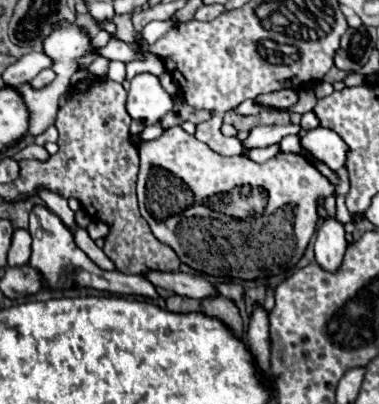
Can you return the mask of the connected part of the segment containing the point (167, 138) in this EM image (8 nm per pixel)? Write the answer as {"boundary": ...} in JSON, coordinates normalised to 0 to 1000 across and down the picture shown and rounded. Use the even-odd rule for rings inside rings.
{"boundary":[[[451,312],[446,317],[446,327],[430,327],[414,347],[398,347],[375,354],[367,366],[367,389],[369,389],[369,413],[367,431],[361,443],[361,485],[367,485],[367,520],[372,520],[372,535],[388,545],[388,554],[398,559],[398,569],[404,569],[404,579],[409,579],[409,589],[414,594],[425,594],[430,604],[441,604],[441,609],[451,609],[462,624],[467,624],[467,634],[472,634],[472,644],[478,649],[488,649],[493,658],[504,658],[509,668],[520,668],[520,673],[530,673],[530,678],[546,678],[546,683],[567,683],[567,688],[641,688],[641,693],[662,693],[662,688],[704,688],[704,683],[715,683],[715,678],[741,678],[741,673],[752,673],[752,668],[763,668],[763,663],[773,663],[778,653],[784,653],[784,644],[799,634],[799,624],[805,624],[805,614],[810,614],[810,604],[815,604],[815,594],[821,594],[821,584],[826,584],[826,574],[831,574],[831,554],[836,554],[836,545],[842,545],[842,530],[836,530],[836,495],[842,490],[868,490],[879,475],[884,475],[884,455],[868,446],[868,441],[858,441],[805,386],[794,386],[794,381],[731,381],[731,386],[720,386],[720,391],[710,391],[704,401],[694,401],[694,406],[678,406],[678,401],[668,401],[662,391],[646,391],[646,386],[583,386],[583,381],[573,381],[573,376],[562,376],[546,356],[536,356],[536,351],[525,351],[515,337],[504,337],[504,332],[493,332],[478,312]],[[404,416],[430,416],[430,421],[441,421],[441,426],[451,426],[456,436],[467,436],[499,470],[504,470],[504,480],[509,480],[509,505],[504,505],[504,515],[488,515],[483,520],[483,535],[446,535],[441,545],[409,545],[393,525],[388,525],[388,515],[383,515],[383,455],[388,455],[388,441],[393,441],[393,426],[404,421]],[[641,460],[694,460],[699,470],[704,470],[704,480],[710,480],[710,500],[704,500],[704,515],[699,515],[699,525],[689,530],[689,535],[678,535],[678,540],[668,540],[668,545],[631,545],[631,540],[609,540],[609,535],[594,535],[594,530],[578,530],[578,525],[562,525],[551,510],[546,510],[546,495],[551,495],[551,485],[565,485],[594,473],[612,470],[623,463]],[[483,545],[551,545],[551,564],[520,564],[520,569],[504,569],[504,559],[493,554],[493,550],[483,550]]]}

